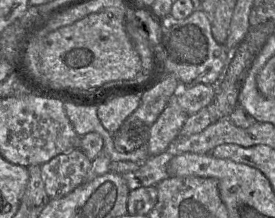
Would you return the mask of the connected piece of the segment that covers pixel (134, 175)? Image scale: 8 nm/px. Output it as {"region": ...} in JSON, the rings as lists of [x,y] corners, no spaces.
{"region":[[[171,146],[163,153],[150,156],[139,168],[122,174],[129,190],[140,187],[156,186],[160,181],[169,177],[167,166],[175,153]]]}

